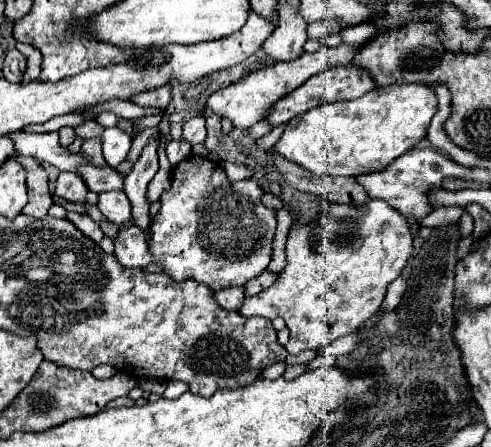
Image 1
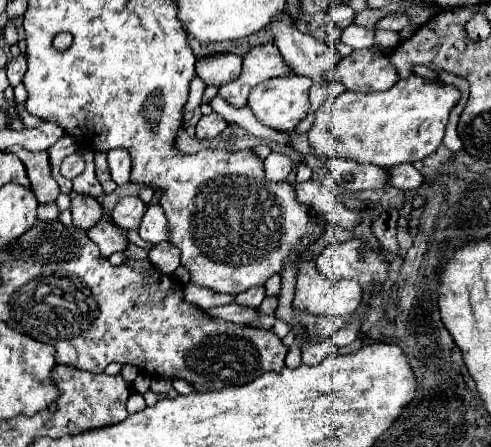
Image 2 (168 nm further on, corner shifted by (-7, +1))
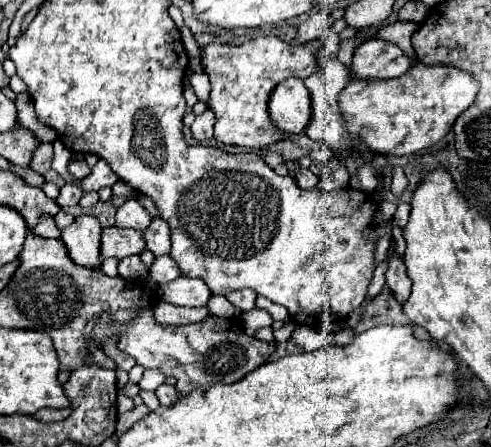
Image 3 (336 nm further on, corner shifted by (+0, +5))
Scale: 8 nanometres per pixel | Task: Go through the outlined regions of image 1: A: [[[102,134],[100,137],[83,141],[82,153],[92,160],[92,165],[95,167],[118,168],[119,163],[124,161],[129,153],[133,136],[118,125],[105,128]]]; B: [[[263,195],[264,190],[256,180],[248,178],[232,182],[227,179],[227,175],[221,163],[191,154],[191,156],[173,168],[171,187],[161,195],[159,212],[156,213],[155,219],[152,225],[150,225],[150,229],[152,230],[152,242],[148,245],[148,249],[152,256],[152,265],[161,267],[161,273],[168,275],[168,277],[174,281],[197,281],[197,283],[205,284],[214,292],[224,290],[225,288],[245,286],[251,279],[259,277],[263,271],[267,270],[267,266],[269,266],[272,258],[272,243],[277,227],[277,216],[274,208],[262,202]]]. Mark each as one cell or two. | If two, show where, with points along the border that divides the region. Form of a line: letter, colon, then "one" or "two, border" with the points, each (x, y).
A: two, border (100, 137), (101, 154), (107, 165)
B: one

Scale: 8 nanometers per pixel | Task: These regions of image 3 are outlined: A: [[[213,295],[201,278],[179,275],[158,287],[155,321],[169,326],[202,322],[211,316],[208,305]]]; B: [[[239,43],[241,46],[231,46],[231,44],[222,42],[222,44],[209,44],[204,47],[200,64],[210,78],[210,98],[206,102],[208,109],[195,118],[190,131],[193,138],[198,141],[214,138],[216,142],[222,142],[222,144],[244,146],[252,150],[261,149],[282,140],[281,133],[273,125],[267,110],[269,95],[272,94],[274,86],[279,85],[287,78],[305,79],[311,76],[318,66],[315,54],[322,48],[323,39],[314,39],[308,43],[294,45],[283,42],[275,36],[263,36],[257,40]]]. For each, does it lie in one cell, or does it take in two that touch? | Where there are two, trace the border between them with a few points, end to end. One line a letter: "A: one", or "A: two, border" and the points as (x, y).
A: two, border (158, 300), (183, 306), (207, 305)
B: two, border (207, 109), (214, 115), (214, 137)

